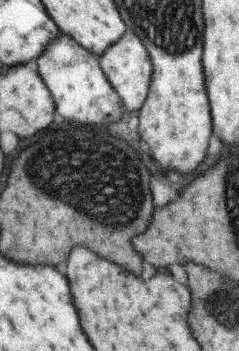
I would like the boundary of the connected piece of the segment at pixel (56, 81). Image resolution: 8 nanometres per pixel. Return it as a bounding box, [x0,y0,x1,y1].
[34,34,124,124]

